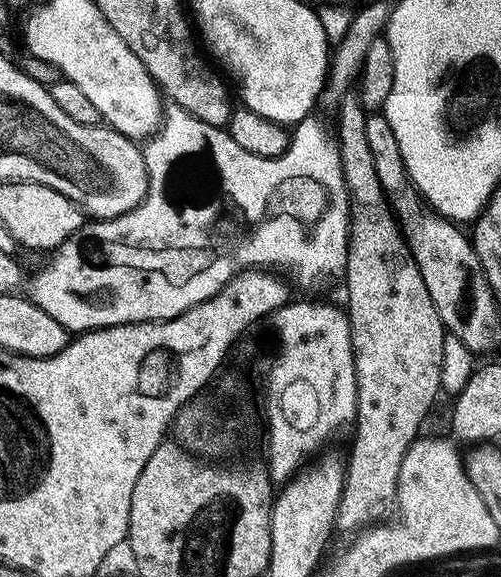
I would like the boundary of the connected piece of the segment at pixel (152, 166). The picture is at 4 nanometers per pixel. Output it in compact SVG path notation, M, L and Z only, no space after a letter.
M168 105L159 131L146 139L142 147L143 157L147 159L148 185L147 196L142 204L127 214L121 215L120 218L88 221L77 237L66 238L59 245L58 250L54 251L55 266L47 266L32 276L31 291L29 291L31 301L36 302L45 312L49 312L49 316L53 316L53 320L57 320L57 324L61 324L67 331L86 332L102 330L104 326L124 326L130 322L164 322L170 318L176 318L181 312L212 298L232 276L243 270L274 268L299 286L319 286L322 282L337 277L338 274L340 277L347 268L347 239L351 232L351 199L347 197L347 185L343 179L336 139L332 131L331 134L327 131L326 124L315 117L308 116L298 123L291 145L284 154L276 158L266 158L257 156L253 152L245 152L245 148L240 148L237 140L233 140L233 136L227 133L224 127L205 124L180 106Z

